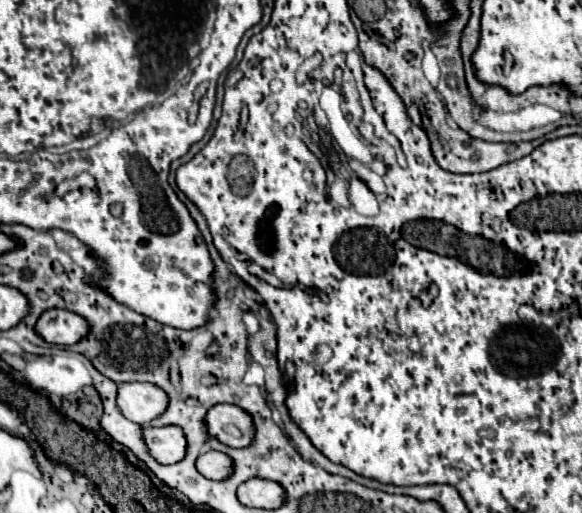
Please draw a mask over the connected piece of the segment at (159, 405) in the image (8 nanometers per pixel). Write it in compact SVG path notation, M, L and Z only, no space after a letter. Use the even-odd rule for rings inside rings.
M118 384L116 404L120 412L136 424L150 424L166 410L166 400L166 392L154 388L154 384Z

